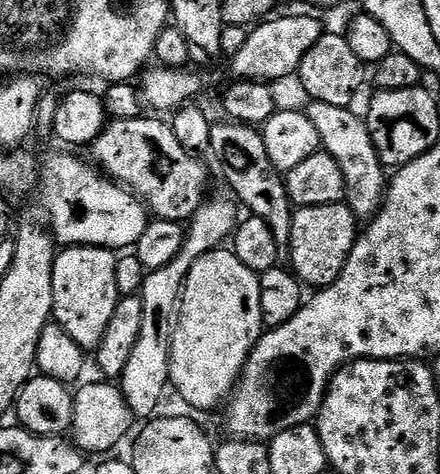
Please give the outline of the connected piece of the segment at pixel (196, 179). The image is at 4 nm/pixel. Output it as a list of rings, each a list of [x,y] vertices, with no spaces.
[[[116,118],[105,123],[100,135],[90,145],[91,163],[96,166],[101,164],[115,183],[139,196],[155,219],[191,221],[195,212],[203,206],[209,191],[209,165],[204,165],[199,155],[178,142],[171,123],[140,119]]]

